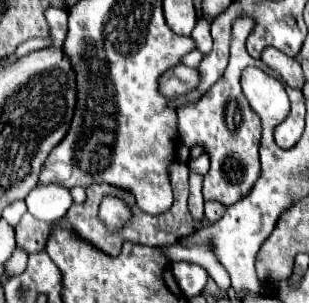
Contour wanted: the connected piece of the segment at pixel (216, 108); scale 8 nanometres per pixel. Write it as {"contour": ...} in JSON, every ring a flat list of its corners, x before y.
{"contour":[[237,21,233,23,233,37,231,37,231,59,227,65,227,71,223,77,199,99,199,103,191,103,191,107,181,107,177,111,179,117,179,139,183,145,193,147,197,143,203,145,203,149,209,153,211,169,203,179,203,199,205,201,219,201,223,205,233,205,239,199,243,199,261,173,259,163,259,139,261,139,261,125,257,121,255,111,249,107,239,77,245,67,259,67,265,73,275,75,261,59,255,59,245,49,245,37,247,31,237,27]]}

